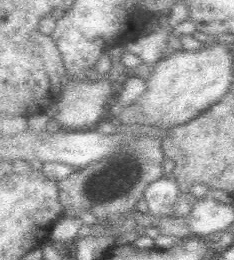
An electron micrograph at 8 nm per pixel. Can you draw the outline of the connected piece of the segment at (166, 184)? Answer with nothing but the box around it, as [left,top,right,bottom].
[143,177,180,218]

